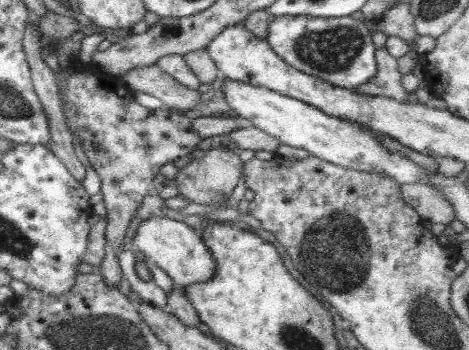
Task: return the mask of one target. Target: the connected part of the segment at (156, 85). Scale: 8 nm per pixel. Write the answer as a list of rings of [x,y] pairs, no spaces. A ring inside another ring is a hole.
[[[157,64],[127,70],[123,82],[131,92],[142,91],[158,97],[165,108],[174,111],[187,111],[197,106],[200,92],[187,88],[177,82]]]

